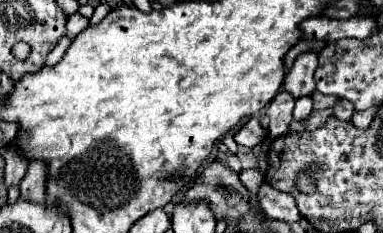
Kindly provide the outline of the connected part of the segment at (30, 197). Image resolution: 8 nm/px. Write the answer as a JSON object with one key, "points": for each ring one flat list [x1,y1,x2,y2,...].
{"points":[[41,161,29,165,27,175,23,177,19,189,23,201,33,201,33,203,45,201,45,165]]}

